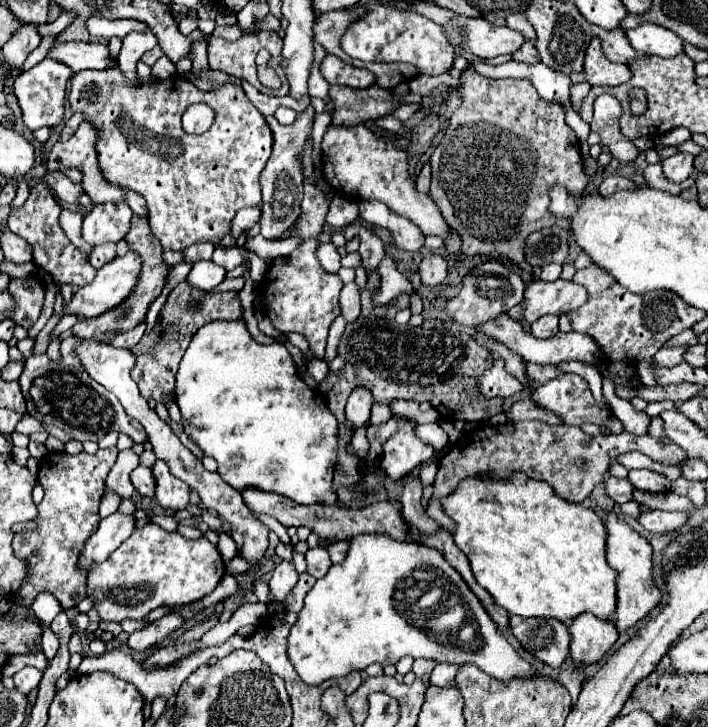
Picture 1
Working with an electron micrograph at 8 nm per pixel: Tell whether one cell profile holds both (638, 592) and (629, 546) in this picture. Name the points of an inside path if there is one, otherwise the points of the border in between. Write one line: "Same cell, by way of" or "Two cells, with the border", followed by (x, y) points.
Same cell, by way of (630, 560)

